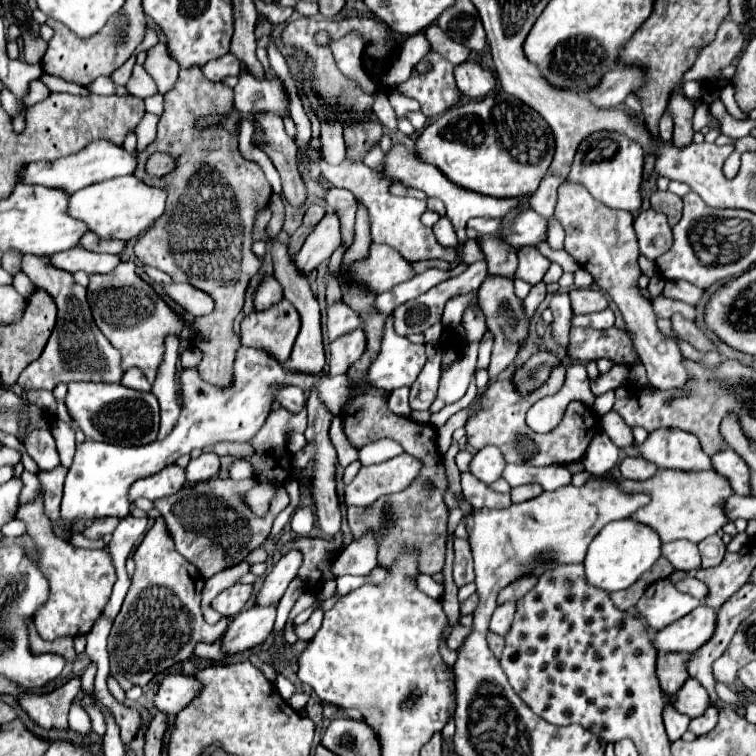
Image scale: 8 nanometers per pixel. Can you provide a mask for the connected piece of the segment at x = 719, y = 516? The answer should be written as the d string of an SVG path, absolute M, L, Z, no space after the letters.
M659 470L653 478L645 482L635 480L611 480L621 492L627 494L649 494L651 502L631 514L635 522L641 522L653 528L661 542L675 542L675 540L689 540L699 544L707 536L715 534L719 528L727 524L723 504L725 498L733 494L729 482L715 474L715 470L705 472L679 472L679 470Z

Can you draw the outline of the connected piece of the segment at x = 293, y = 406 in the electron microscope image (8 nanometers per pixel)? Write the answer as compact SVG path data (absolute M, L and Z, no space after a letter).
M287 386L285 390L281 390L281 394L277 394L277 402L283 408L287 408L289 412L293 412L293 414L301 412L305 408L305 404L307 404L305 392L301 388L297 388L297 386Z

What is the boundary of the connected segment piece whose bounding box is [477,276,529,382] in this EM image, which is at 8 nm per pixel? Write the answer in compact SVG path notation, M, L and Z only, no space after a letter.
M487 276L485 282L477 290L479 306L487 318L487 326L495 336L493 342L493 352L491 352L491 364L489 364L489 380L493 382L519 354L521 346L527 342L527 332L529 324L523 314L521 300L513 292L513 278L501 278L501 276Z

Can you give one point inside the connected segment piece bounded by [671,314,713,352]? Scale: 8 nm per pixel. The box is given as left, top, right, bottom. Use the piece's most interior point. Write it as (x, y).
(685, 329)

